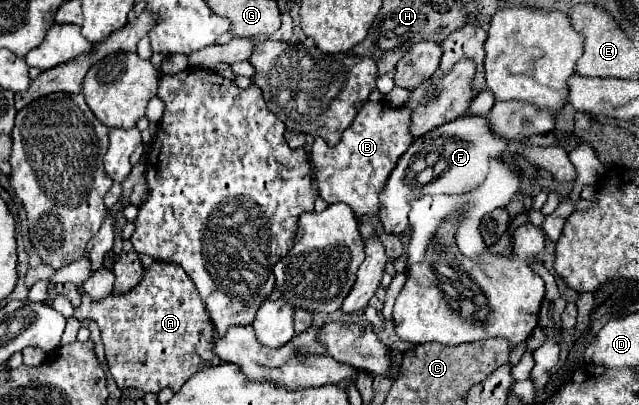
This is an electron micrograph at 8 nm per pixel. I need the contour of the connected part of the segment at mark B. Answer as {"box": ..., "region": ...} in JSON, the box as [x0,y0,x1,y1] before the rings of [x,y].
{"box":[311,100,413,216],"region":[[[387,100],[365,102],[353,124],[343,132],[337,146],[329,146],[323,138],[315,138],[311,148],[311,162],[317,176],[319,196],[327,204],[343,202],[351,206],[357,216],[375,216],[381,208],[379,192],[393,172],[399,156],[407,152],[413,138],[409,134],[411,116],[405,106],[393,106]]]}

